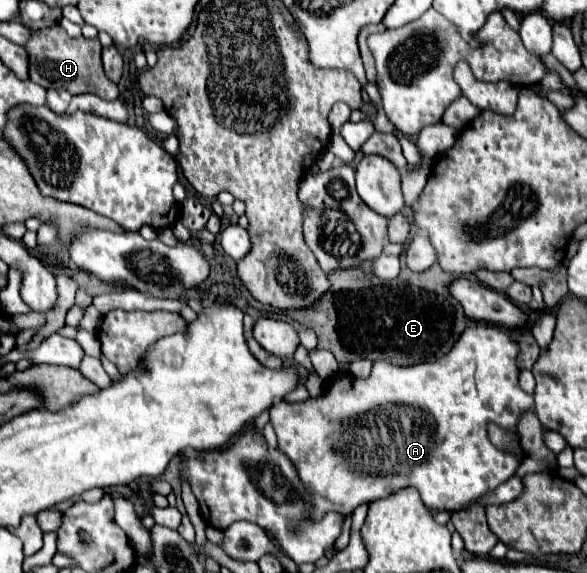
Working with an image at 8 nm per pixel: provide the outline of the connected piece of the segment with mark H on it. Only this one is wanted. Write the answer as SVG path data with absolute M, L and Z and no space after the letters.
M61 25L33 31L33 37L25 45L29 53L29 79L45 89L65 89L71 95L93 93L105 101L115 101L119 97L119 87L107 79L101 67L101 43L99 39L69 37Z

